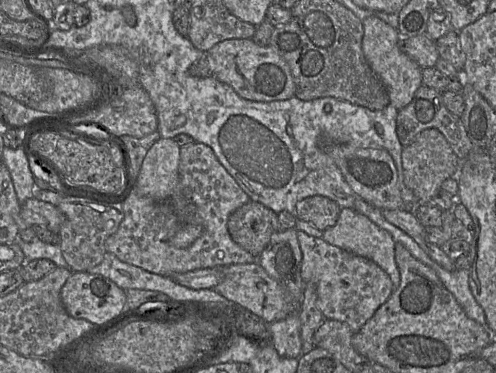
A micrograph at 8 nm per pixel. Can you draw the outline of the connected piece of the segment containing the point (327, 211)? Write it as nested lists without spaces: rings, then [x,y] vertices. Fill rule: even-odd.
[[[315,195],[304,198],[296,204],[296,218],[325,231],[337,223],[341,209],[335,201]]]

